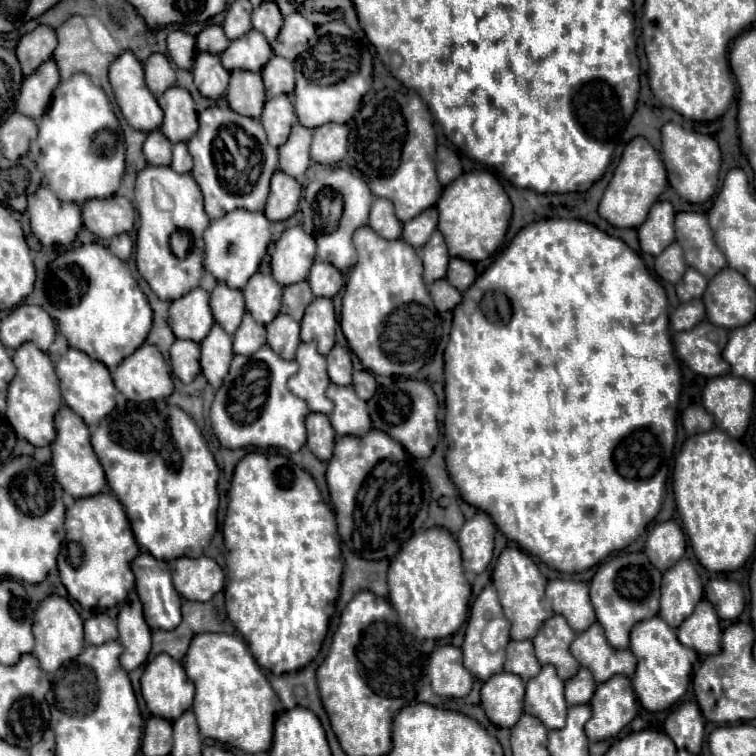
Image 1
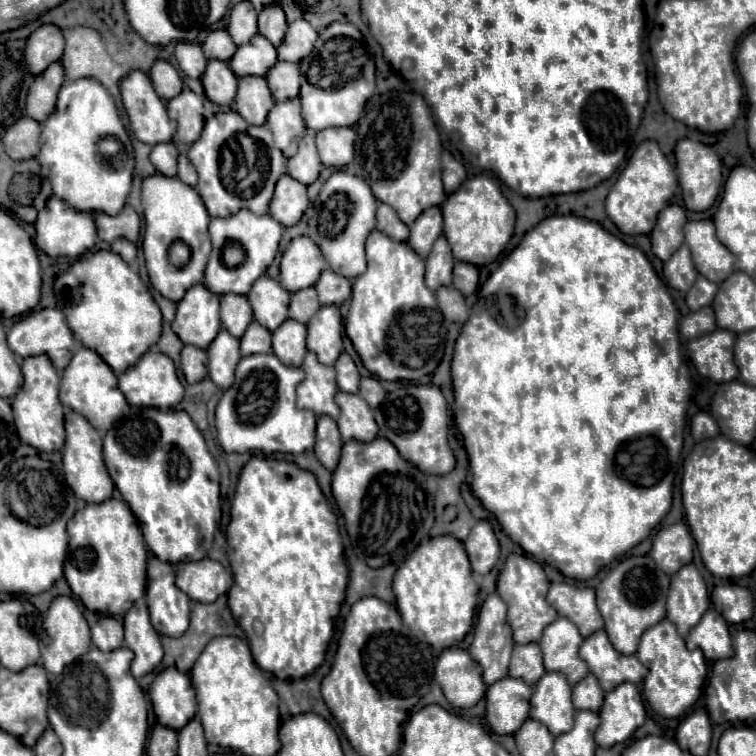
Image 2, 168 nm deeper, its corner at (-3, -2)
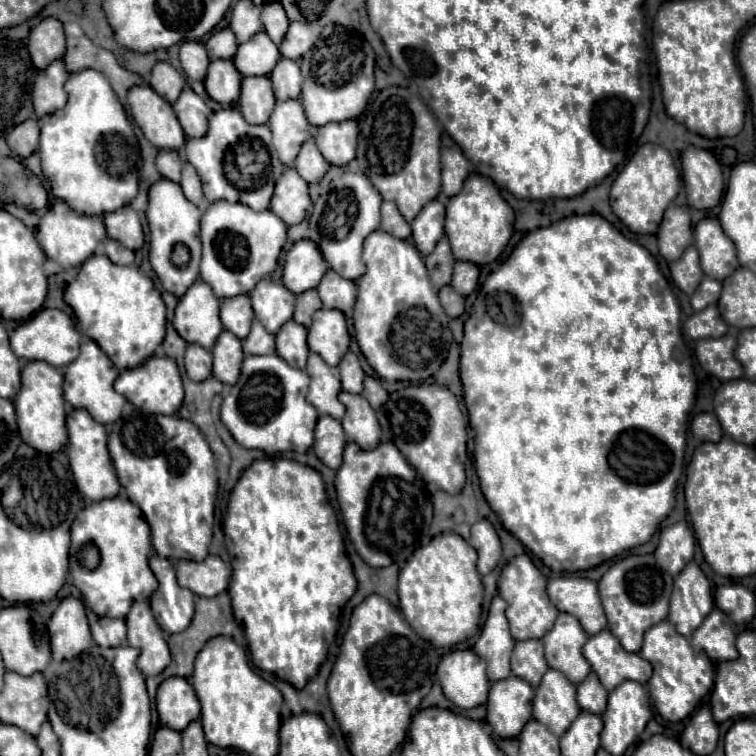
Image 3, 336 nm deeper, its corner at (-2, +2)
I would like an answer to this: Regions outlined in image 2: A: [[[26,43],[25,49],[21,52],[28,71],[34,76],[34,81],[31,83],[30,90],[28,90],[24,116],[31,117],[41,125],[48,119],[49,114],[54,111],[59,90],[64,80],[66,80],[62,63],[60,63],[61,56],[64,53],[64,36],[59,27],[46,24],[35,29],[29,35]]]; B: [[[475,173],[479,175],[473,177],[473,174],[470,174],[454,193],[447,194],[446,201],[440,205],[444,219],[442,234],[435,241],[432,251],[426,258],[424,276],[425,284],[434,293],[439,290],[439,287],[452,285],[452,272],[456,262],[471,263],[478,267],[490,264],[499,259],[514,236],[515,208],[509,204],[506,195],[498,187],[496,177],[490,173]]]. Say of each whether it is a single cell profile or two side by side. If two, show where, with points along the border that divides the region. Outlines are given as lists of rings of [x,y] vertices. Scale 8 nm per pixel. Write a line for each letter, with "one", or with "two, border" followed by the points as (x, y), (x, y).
A: two, border (59, 61), (56, 60), (41, 73), (34, 76)
B: two, border (442, 233), (450, 247), (456, 261)

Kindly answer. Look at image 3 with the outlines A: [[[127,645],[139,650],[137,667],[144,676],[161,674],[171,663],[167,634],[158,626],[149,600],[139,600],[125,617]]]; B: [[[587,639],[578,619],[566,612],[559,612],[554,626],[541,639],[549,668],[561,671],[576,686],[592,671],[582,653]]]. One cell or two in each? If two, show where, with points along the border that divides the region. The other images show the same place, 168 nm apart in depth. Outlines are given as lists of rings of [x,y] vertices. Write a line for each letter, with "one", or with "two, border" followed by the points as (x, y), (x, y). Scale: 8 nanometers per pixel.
A: one
B: one

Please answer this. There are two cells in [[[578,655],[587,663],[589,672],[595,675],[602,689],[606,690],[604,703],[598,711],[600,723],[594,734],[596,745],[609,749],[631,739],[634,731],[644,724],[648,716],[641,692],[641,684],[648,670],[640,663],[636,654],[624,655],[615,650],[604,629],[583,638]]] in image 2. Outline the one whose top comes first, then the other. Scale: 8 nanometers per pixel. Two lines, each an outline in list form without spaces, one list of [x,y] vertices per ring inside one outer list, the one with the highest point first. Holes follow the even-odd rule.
[[[604,629],[583,638],[578,655],[606,691],[625,682],[641,685],[648,672],[636,654],[624,655],[615,650]]]
[[[620,683],[620,685],[611,688],[610,691],[606,691],[604,703],[598,711],[600,723],[594,734],[596,745],[609,749],[617,743],[621,744],[631,739],[634,731],[644,724],[648,716],[644,703],[641,685],[638,684]]]

